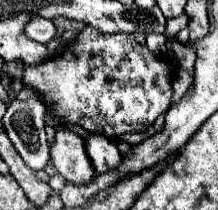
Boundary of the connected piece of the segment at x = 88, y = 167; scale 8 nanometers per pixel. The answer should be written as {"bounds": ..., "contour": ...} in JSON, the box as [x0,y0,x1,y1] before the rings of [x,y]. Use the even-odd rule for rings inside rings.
{"bounds":[51,127,97,185],"contour":[[[67,127],[57,129],[57,137],[51,147],[51,161],[57,171],[75,185],[87,185],[97,177],[85,151],[85,141]]]}

